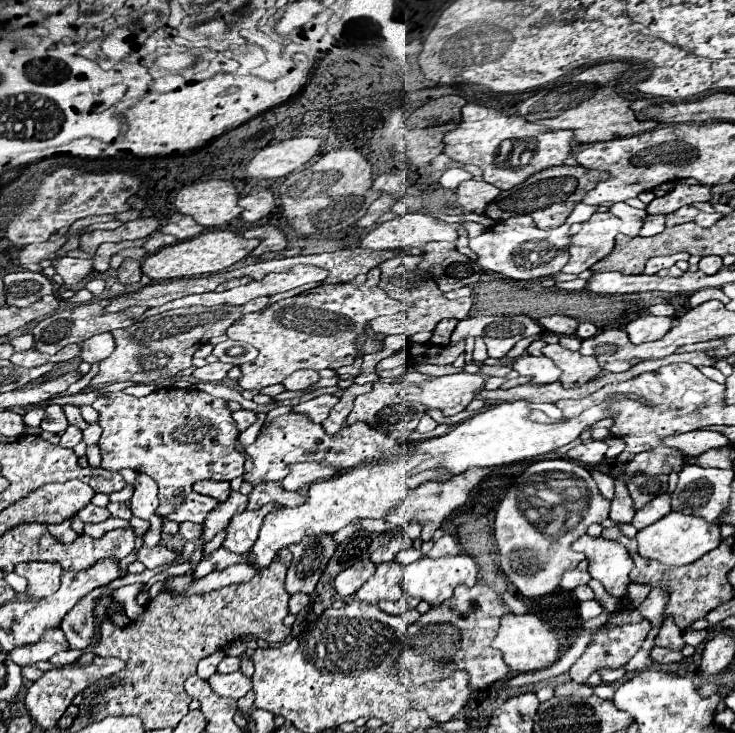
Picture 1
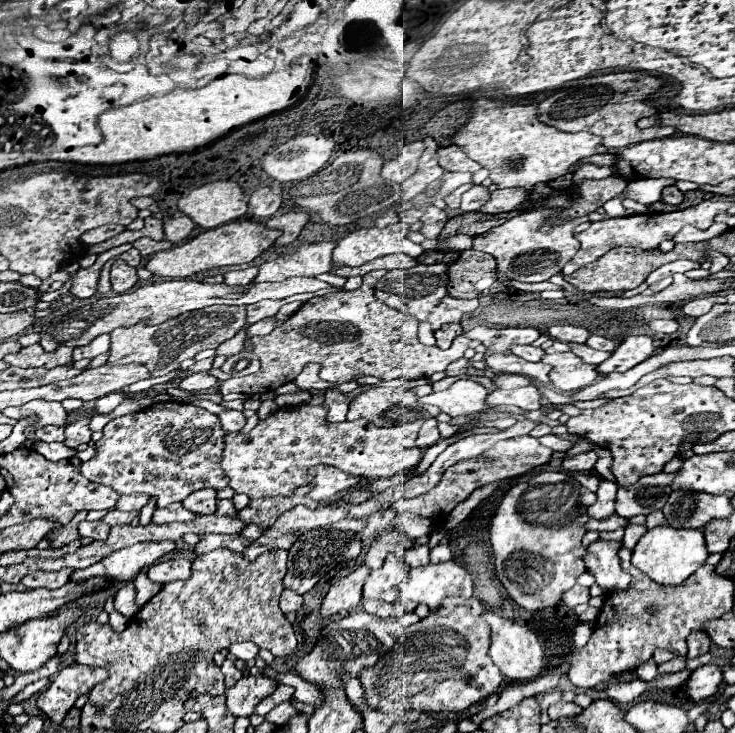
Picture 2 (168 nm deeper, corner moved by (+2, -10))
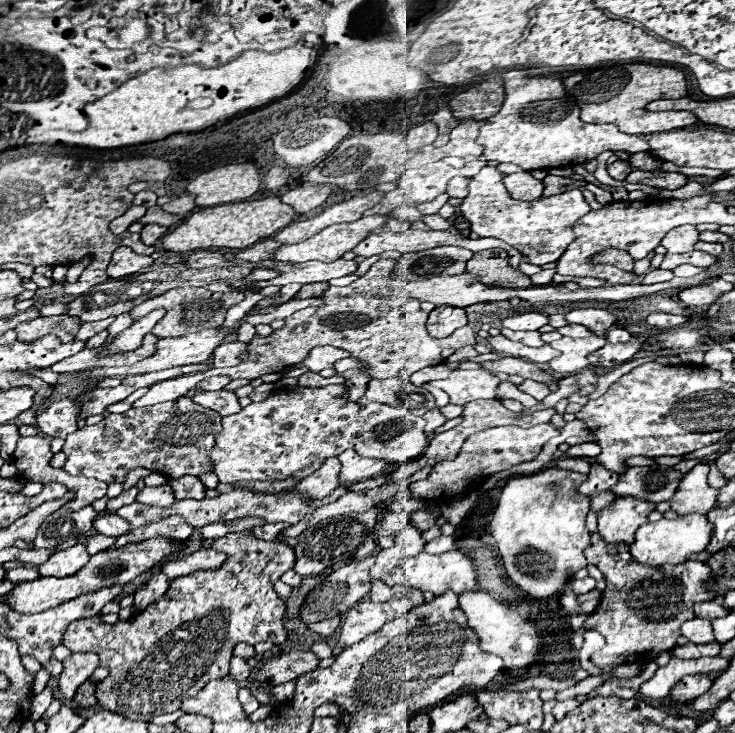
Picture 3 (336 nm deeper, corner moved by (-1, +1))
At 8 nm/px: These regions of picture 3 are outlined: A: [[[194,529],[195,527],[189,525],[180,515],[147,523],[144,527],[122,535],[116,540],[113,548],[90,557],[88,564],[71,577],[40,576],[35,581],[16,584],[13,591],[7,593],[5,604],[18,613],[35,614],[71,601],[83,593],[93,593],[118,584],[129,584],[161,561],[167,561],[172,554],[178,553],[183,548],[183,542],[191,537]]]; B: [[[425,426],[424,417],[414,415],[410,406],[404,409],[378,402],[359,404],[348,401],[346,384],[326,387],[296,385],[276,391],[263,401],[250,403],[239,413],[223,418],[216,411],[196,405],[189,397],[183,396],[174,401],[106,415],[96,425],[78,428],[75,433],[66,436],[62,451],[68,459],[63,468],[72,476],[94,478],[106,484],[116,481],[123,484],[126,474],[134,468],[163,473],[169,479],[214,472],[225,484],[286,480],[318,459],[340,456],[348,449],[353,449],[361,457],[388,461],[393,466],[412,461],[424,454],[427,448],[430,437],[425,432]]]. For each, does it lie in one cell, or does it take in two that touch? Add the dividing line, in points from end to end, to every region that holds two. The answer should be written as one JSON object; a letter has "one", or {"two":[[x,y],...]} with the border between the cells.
{"A":{"two":[[182,542],[173,537],[157,536],[140,542],[114,547]]},"B":{"two":[[222,418],[220,420],[221,428],[216,433],[208,454],[212,471]]}}

